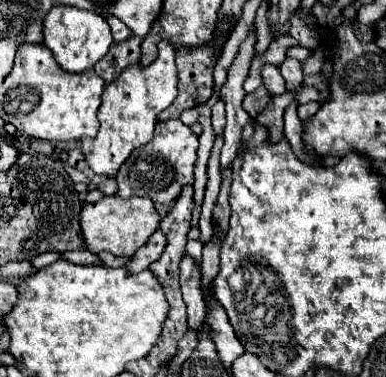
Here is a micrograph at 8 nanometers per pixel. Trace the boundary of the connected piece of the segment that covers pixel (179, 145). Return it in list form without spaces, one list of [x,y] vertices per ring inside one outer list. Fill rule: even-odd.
[[[169,119],[163,123],[157,123],[155,137],[141,147],[139,151],[133,151],[125,165],[121,165],[121,171],[117,171],[117,195],[127,199],[127,197],[149,197],[157,205],[169,205],[175,201],[185,185],[191,185],[195,181],[193,177],[193,167],[197,161],[197,147],[199,139],[187,127],[181,119]]]

